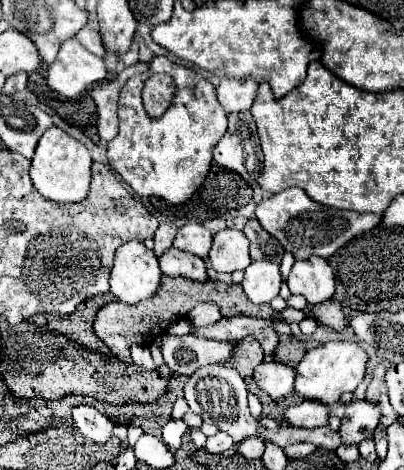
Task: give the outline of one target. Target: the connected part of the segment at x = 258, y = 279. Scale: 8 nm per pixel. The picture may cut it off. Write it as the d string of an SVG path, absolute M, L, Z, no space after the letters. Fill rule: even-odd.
M260 260L260 262L252 262L246 270L244 270L244 280L242 280L242 288L244 294L254 302L254 304L266 304L270 302L274 296L278 296L280 290L280 266L276 262L268 262L268 260Z

